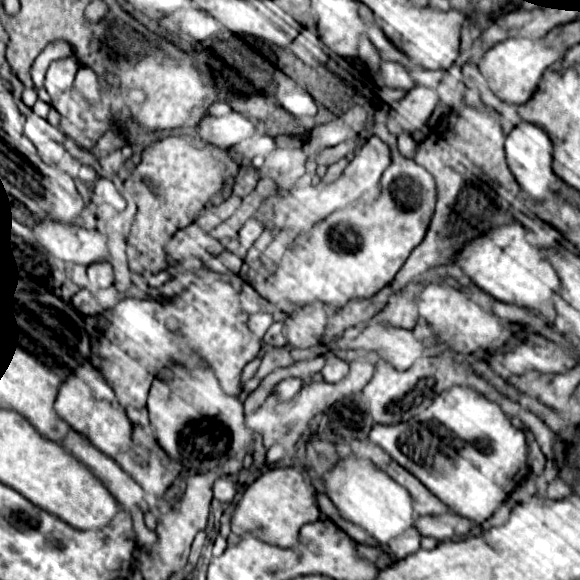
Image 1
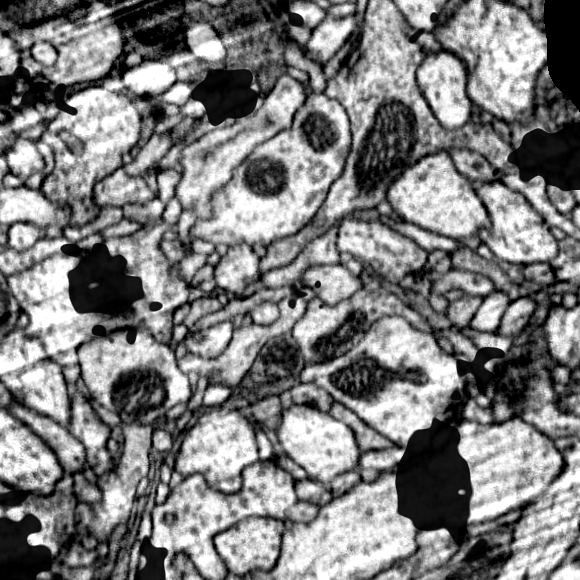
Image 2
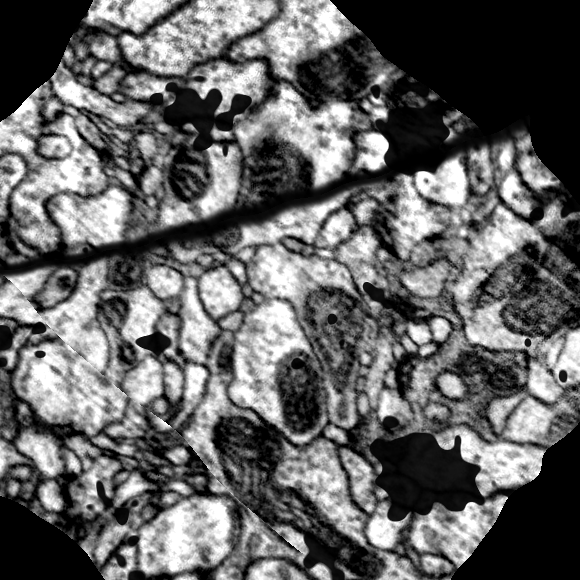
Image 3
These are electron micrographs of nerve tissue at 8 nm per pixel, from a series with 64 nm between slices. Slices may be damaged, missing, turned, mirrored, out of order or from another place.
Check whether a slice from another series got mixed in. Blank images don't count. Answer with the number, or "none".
none

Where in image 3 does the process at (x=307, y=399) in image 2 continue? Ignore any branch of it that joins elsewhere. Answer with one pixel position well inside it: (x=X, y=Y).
(x=62, y=281)

